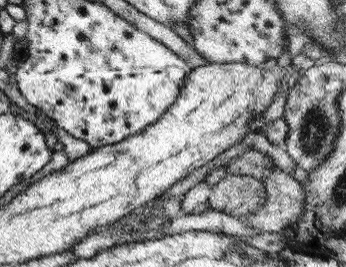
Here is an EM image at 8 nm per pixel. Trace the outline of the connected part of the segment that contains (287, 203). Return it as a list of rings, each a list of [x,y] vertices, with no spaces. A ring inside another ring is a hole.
[[[274,165],[260,181],[263,182],[264,203],[242,217],[242,224],[259,233],[288,229],[302,215],[304,190],[301,183]]]

